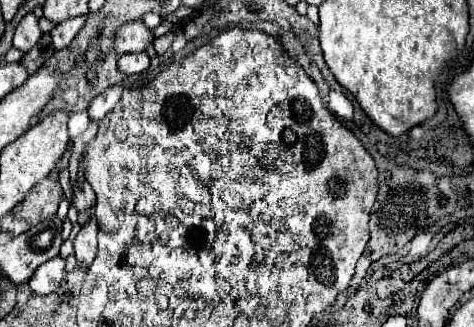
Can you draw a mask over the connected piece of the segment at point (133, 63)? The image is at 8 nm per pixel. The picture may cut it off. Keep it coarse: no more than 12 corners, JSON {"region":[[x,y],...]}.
{"region":[[129,52],[117,58],[125,74],[141,74],[149,66],[147,52]]}

